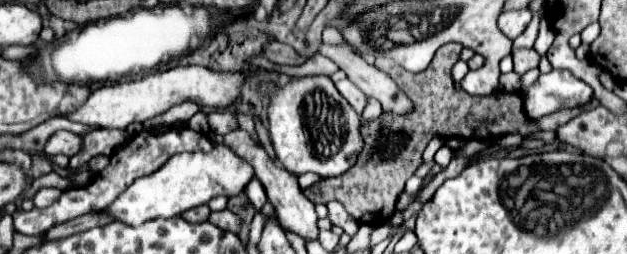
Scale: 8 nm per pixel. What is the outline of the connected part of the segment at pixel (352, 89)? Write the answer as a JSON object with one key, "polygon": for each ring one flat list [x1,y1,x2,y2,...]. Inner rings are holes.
{"polygon":[[349,78,339,80,335,86,337,86,339,94,341,94,341,96,355,108,355,112,361,114,363,108,365,108,365,94,363,94,363,92,361,92]]}

